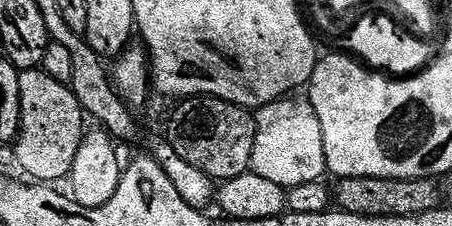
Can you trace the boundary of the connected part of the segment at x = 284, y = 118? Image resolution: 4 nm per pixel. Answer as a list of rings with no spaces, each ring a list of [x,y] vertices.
[[[291,101],[273,102],[258,111],[250,165],[257,176],[265,176],[265,180],[273,180],[284,188],[316,181],[327,164],[321,120],[317,120],[315,109],[310,101]]]

